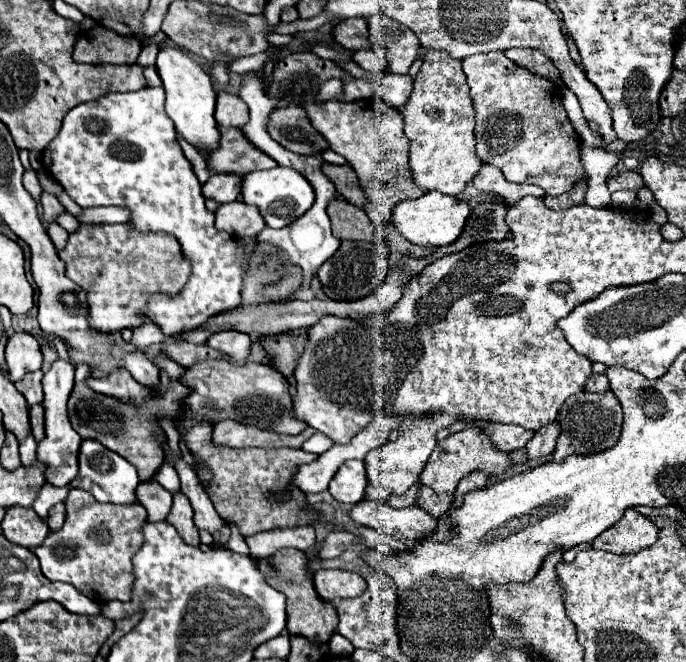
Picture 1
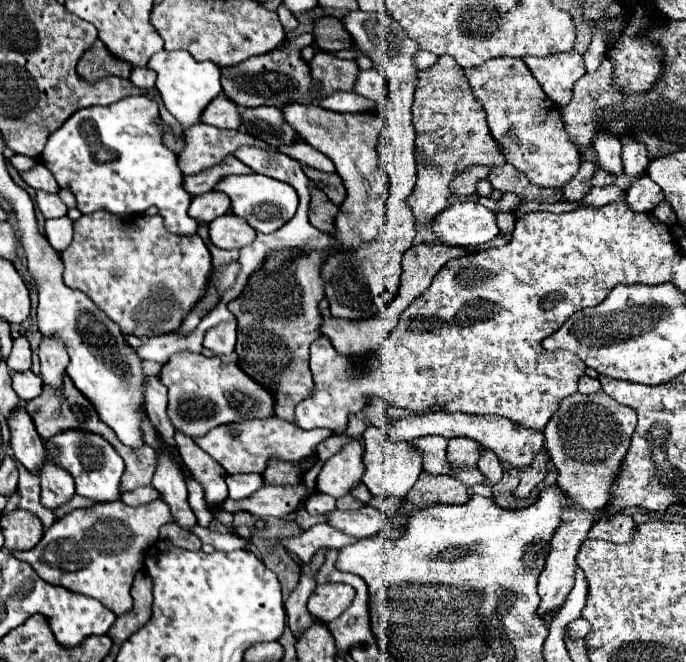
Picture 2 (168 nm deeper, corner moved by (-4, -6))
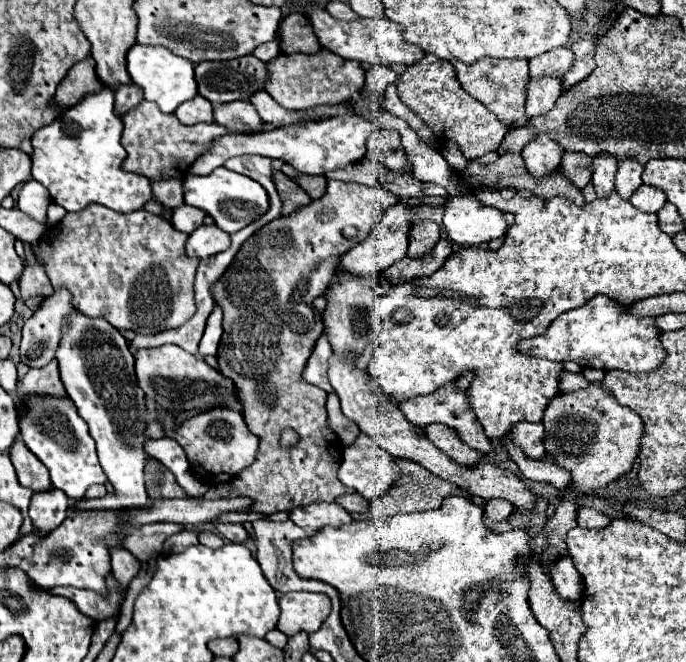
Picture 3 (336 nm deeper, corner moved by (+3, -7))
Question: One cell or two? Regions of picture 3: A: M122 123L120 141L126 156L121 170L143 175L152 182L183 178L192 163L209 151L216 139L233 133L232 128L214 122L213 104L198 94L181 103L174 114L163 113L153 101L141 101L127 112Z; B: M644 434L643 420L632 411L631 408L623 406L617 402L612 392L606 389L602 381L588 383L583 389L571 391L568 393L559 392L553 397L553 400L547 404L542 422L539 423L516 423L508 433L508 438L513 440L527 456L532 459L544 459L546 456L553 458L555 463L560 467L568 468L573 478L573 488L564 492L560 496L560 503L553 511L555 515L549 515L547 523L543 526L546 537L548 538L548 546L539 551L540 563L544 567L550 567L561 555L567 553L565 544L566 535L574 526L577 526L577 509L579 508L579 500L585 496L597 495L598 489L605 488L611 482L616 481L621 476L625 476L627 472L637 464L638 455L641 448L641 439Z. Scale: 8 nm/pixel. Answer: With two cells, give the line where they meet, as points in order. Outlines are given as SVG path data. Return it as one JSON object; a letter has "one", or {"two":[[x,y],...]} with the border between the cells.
{"A":{"two":[[174,114],[180,122],[187,124],[202,121],[213,122]]},"B":{"two":[[542,422],[544,427],[543,444],[548,455]]}}

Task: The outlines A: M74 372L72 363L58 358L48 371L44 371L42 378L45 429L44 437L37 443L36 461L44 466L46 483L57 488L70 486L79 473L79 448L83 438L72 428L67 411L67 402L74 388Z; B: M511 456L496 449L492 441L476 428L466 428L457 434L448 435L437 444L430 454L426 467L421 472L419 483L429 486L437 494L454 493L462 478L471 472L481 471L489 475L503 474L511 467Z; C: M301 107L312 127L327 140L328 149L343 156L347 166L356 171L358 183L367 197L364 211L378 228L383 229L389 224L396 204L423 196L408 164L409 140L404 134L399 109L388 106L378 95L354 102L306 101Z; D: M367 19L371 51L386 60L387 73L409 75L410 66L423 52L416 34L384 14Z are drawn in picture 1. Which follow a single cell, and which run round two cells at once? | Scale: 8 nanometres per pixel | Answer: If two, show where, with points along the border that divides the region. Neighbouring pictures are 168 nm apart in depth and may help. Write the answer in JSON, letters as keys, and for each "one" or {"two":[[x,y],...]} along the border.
{"A":"one","B":"one","C":"one","D":"one"}

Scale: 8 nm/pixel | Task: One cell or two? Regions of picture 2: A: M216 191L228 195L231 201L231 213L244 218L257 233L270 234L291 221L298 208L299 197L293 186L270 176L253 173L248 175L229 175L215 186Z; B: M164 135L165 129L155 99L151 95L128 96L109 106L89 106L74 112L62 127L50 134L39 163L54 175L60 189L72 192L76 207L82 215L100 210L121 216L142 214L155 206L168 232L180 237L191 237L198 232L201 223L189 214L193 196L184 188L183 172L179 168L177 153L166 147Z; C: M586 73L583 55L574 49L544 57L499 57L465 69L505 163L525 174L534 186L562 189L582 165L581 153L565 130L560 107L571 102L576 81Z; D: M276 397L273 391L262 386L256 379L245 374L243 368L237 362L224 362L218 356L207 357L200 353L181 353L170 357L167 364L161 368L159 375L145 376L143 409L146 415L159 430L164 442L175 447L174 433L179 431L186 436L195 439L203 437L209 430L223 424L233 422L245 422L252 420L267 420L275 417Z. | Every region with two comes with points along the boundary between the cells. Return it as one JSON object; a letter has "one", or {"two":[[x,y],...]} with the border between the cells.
{"A":"one","B":"one","C":{"two":[[521,59],[543,91],[559,107]]},"D":{"two":[[159,375],[159,380],[166,388],[166,413],[168,419],[177,430]]}}

